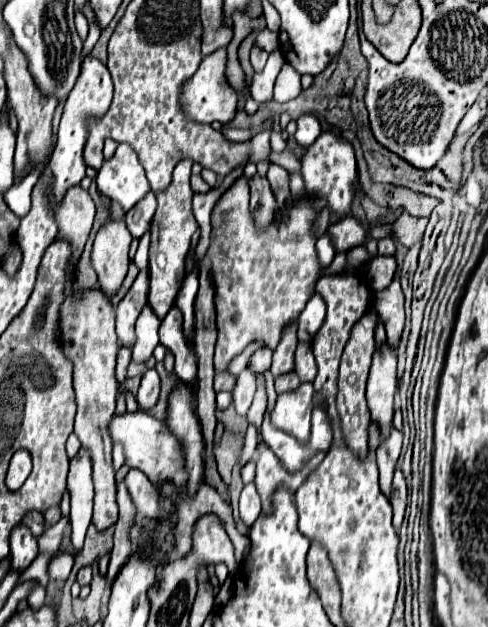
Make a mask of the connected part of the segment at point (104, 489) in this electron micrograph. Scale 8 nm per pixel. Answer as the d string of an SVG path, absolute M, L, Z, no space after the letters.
M70 280L66 288L66 302L62 304L60 328L62 328L64 352L74 362L74 390L78 402L74 434L80 438L82 446L90 450L94 464L92 478L96 496L94 496L92 524L100 532L104 532L106 528L118 522L116 471L112 466L112 438L108 432L108 424L114 416L118 394L118 382L114 378L114 366L118 354L118 342L114 332L114 308L100 290L88 290L80 296Z

